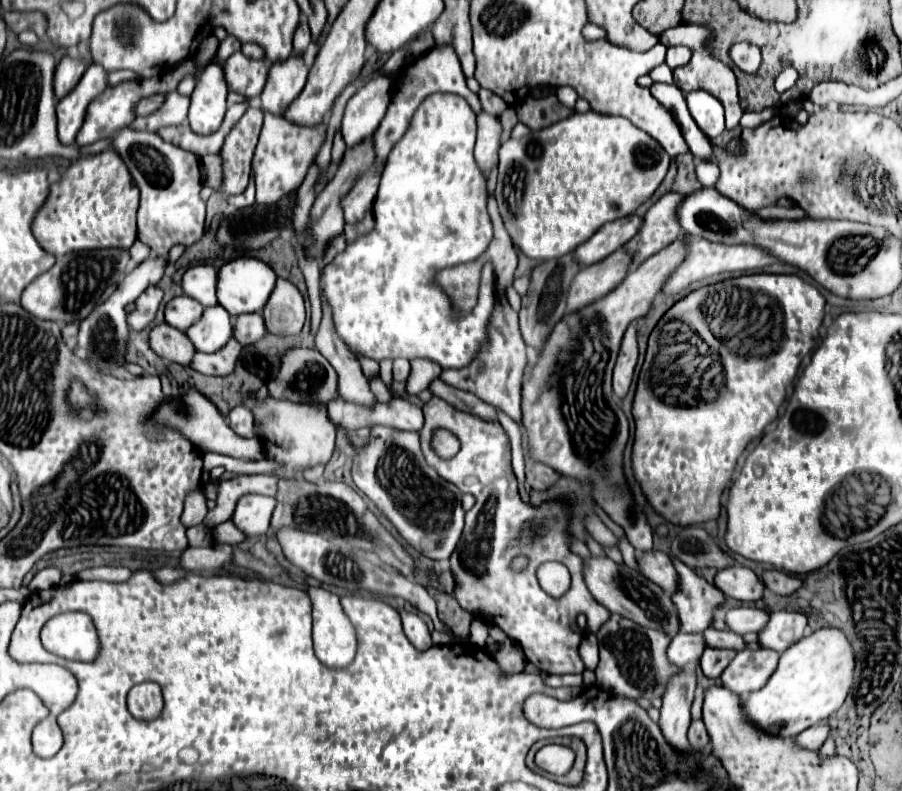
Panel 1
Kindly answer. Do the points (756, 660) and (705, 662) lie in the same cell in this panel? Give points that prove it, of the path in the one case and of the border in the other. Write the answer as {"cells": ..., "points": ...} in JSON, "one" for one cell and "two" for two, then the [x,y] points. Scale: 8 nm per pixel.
{"cells":"two","points":[[720,678],[722,671],[724,671],[724,669],[726,669],[726,667],[728,667],[728,665],[734,660],[734,657],[736,657],[737,652]]}

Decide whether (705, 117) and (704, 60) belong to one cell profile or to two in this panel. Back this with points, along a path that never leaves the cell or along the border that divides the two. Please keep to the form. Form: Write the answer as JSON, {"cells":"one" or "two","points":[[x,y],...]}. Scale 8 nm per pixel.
{"cells":"two","points":[[683,92],[701,89],[712,93],[716,99],[719,99],[725,109],[725,129]]}

